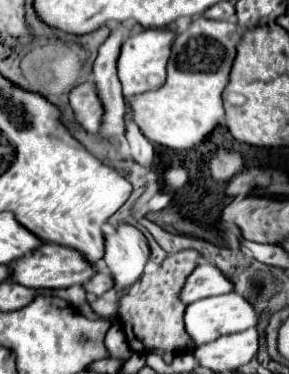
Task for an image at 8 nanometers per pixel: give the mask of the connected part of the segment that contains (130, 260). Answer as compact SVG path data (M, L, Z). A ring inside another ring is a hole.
M119 225L115 233L105 235L105 263L113 277L113 291L135 285L149 261L145 235L129 225Z

